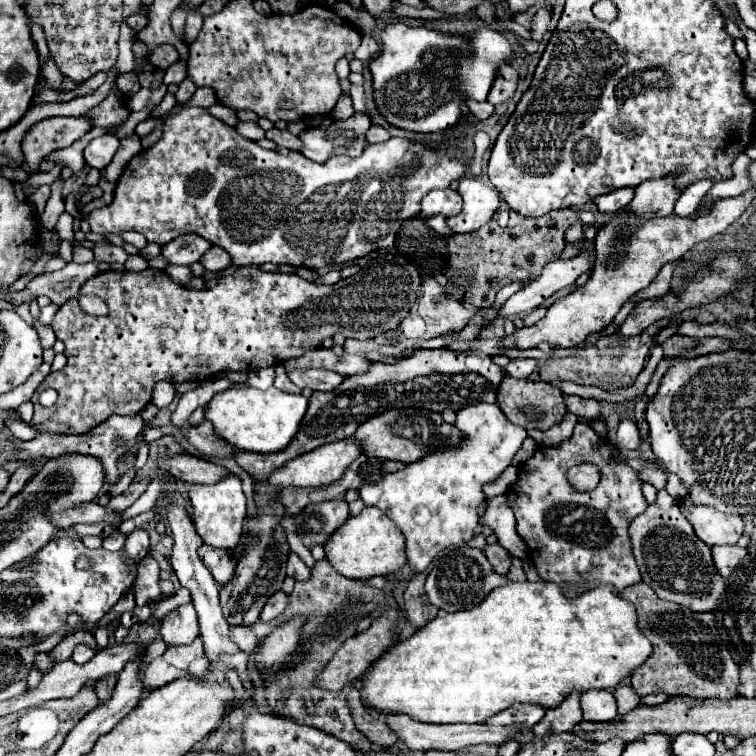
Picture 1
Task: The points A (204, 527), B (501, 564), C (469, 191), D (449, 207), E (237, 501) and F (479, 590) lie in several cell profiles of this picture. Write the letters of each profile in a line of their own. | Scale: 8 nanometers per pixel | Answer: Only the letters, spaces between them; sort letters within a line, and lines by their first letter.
A E
B
C
D
F

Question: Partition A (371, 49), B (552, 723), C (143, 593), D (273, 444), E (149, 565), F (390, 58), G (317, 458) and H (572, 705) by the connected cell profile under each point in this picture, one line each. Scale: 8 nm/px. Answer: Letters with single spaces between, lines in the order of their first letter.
A
B H
C E
D
F
G

